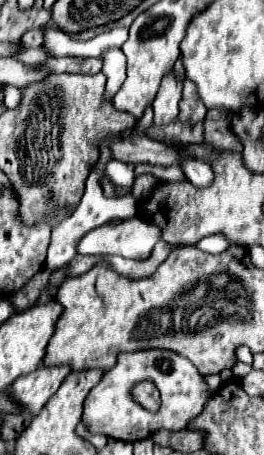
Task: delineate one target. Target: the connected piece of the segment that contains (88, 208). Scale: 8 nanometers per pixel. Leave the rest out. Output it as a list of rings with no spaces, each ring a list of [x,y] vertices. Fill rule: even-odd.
[[[103,143],[101,145],[100,158],[94,165],[94,171],[90,173],[88,181],[86,181],[86,193],[84,193],[84,197],[82,197],[78,209],[76,209],[70,217],[66,217],[58,227],[52,229],[52,237],[50,237],[50,245],[48,245],[48,259],[46,259],[50,271],[56,271],[56,269],[64,267],[64,265],[74,257],[74,245],[76,245],[78,239],[82,239],[82,235],[86,235],[90,229],[100,227],[100,225],[104,225],[104,223],[108,223],[108,221],[112,221],[112,219],[124,221],[124,219],[136,215],[136,197],[120,197],[120,199],[116,199],[116,197],[104,197],[104,195],[102,195],[102,189],[100,189],[100,185],[98,185],[98,179],[102,177],[104,165],[110,160],[110,145],[109,143]]]

